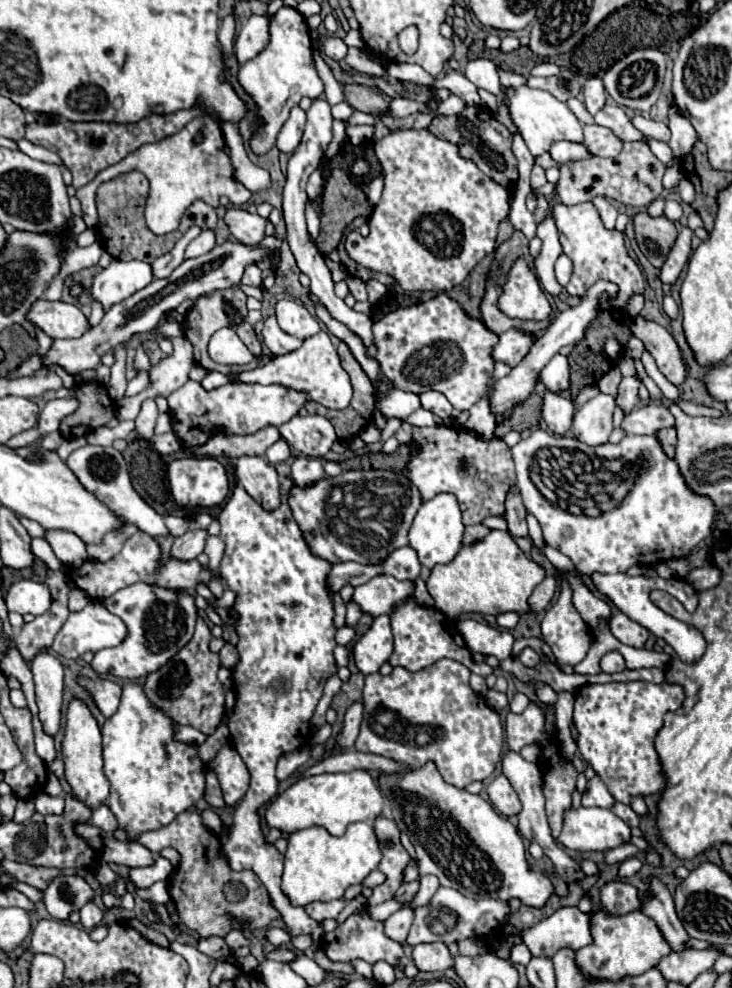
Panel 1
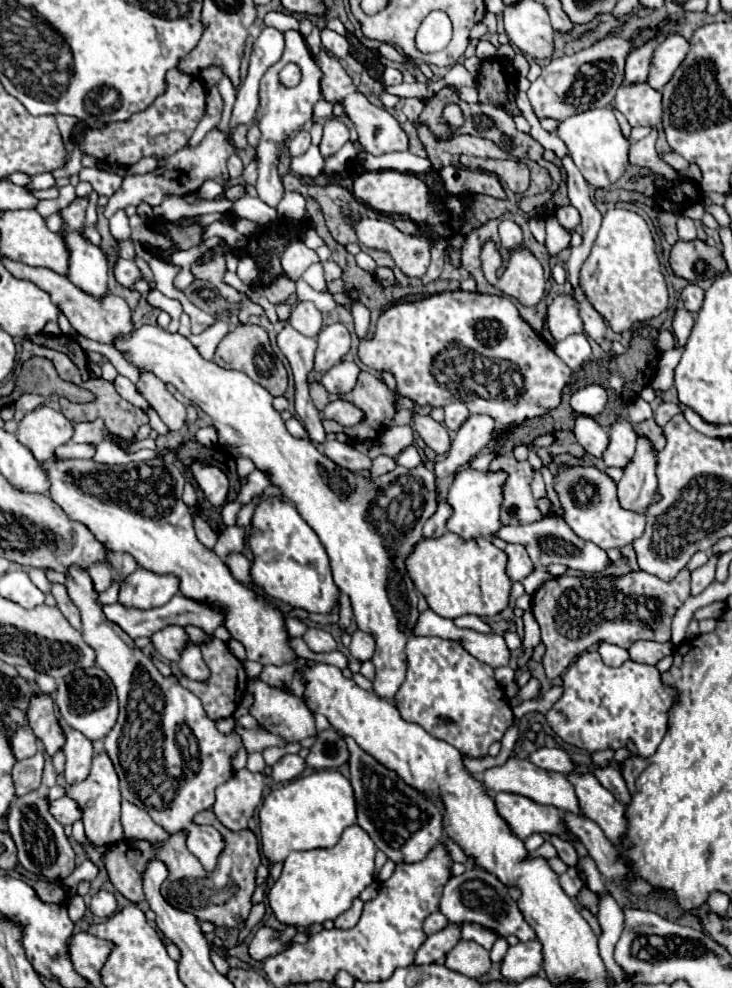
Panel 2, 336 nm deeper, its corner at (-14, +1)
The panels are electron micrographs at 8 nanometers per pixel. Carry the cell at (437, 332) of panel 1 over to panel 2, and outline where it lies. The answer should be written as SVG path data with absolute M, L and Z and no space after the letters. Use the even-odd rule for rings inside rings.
M455 290L455 292L443 292L443 294L433 294L433 296L427 296L423 300L417 300L417 302L397 302L387 308L383 312L383 316L379 316L377 320L377 328L375 328L375 334L371 340L361 340L361 346L359 346L359 358L363 364L371 366L373 370L381 372L381 370L389 370L395 374L397 378L397 388L403 396L409 396L415 404L423 406L423 404L431 404L431 406L445 406L449 402L463 402L471 414L489 414L497 420L497 424L501 428L509 426L509 424L519 424L527 418L535 418L535 416L543 416L545 412L553 410L559 406L561 402L561 392L565 388L565 384L569 382L569 376L571 376L571 370L567 368L567 364L563 364L557 354L551 350L549 344L545 344L535 332L533 328L519 316L515 304L507 298L507 296L489 296L489 294L479 294L479 292L463 292L463 290Z

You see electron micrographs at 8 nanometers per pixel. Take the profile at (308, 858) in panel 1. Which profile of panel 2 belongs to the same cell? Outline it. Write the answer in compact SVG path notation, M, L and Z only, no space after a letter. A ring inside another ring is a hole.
M359 824L345 828L333 848L291 852L283 864L279 880L269 888L269 904L283 924L309 926L333 920L351 908L351 902L373 882L375 844Z

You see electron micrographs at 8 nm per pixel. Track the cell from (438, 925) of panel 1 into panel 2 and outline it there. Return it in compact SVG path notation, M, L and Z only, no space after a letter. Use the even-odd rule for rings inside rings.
M447 924L443 930L427 936L423 946L415 956L415 964L433 964L441 962L443 956L459 942L461 938L461 924Z

